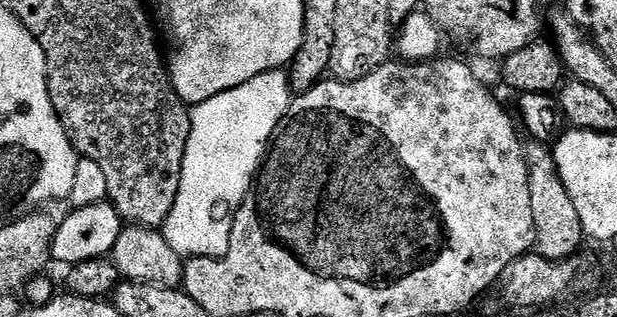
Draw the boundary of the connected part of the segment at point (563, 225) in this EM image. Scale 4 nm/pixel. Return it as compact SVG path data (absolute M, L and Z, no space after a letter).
M531 143L526 148L526 165L532 190L532 222L536 222L534 248L537 255L549 260L567 260L569 256L579 255L581 248L578 247L584 241L580 214L576 214L576 206L572 206L572 198L568 198L568 190L564 190L553 151L545 144Z

